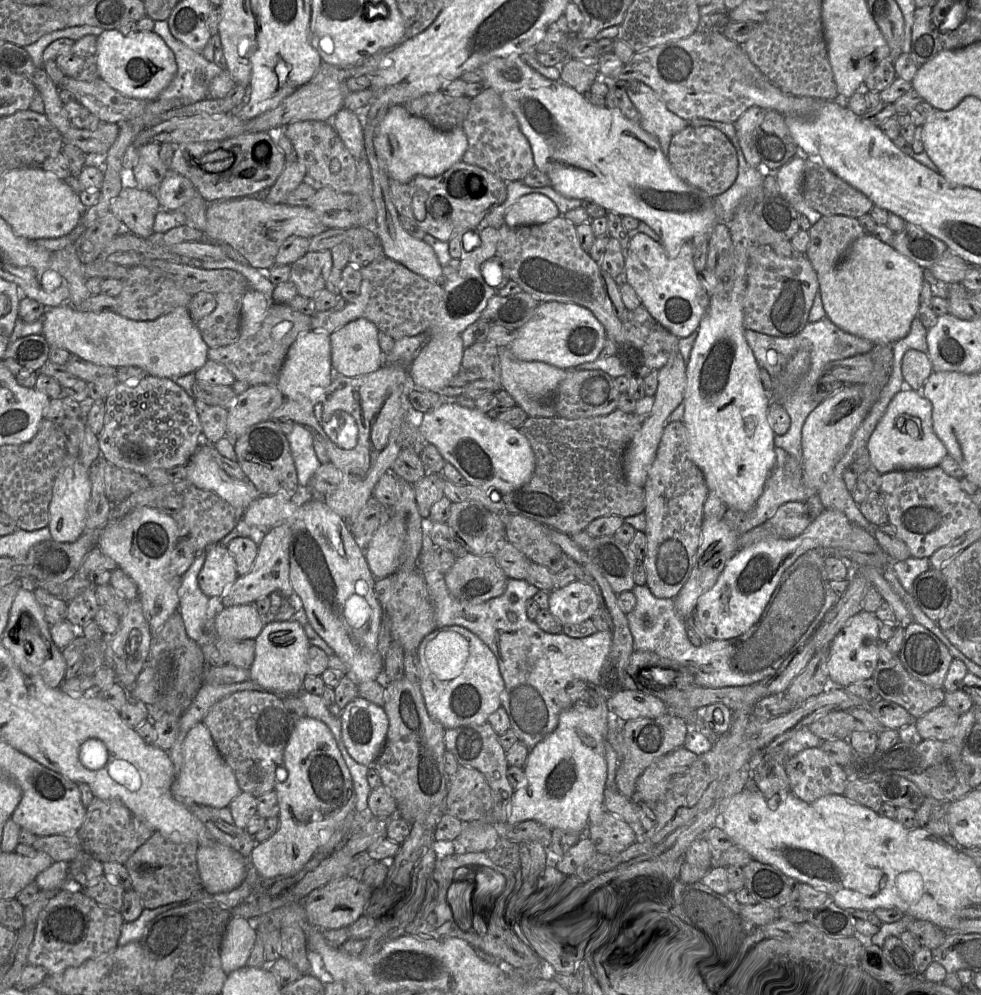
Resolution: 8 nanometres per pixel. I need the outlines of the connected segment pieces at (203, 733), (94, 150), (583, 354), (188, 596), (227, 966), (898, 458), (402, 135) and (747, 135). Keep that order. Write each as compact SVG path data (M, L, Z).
M203 722L197 723L188 731L182 744L182 755L181 770L171 786L173 796L183 799L188 805L224 808L242 791L233 770L221 756L208 727Z
M100 121L95 130L77 129L71 127L61 133L64 144L72 144L80 148L85 154L106 154L115 142L120 128L117 123L103 123Z
M557 301L540 302L533 316L517 331L516 339L508 346L516 359L544 362L563 370L595 361L606 339L603 325L589 309Z
M199 553L189 569L181 576L178 591L178 610L189 638L199 641L205 633L209 598L198 585L198 574L205 562L205 554Z
M230 919L220 949L221 965L226 974L247 965L256 939L257 931L252 920Z
M907 382L901 384L901 390L890 401L867 442L867 449L880 474L894 470L931 469L938 467L948 455L933 430L931 402L919 396Z
M391 105L379 125L375 148L383 159L391 179L408 183L418 175L436 177L460 162L467 150L467 136L462 127L440 131L426 120L410 114L403 105Z
M760 107L748 108L735 122L736 136L746 162L752 168L757 168L761 160L756 152L752 135L754 130L762 123L766 110Z

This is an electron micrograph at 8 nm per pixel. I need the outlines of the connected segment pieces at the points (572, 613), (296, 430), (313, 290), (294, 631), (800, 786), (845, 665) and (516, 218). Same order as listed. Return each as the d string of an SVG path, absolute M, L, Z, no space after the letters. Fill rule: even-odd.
M577 579L563 588L553 589L549 594L548 610L562 625L578 624L591 619L600 608L599 597L593 587Z
M294 424L293 430L287 435L298 483L303 487L308 486L310 478L321 465L314 451L312 431L309 428Z
M331 250L307 252L291 264L289 281L293 282L298 294L313 299L313 296L325 288L326 280L333 267Z
M295 620L265 621L260 634L255 640L255 656L248 668L249 679L263 687L266 692L273 692L282 699L302 691L306 673L306 660L311 644L303 626Z
M807 748L785 763L790 791L800 800L812 803L827 795L844 795L848 777L844 768L820 748Z
M861 611L849 619L827 647L830 682L845 687L872 678L878 661L879 627L880 620L874 613Z
M529 193L521 196L507 211L504 224L509 227L542 224L560 215L556 204L547 196Z

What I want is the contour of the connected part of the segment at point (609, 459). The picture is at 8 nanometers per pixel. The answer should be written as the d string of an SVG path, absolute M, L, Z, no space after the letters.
M617 409L606 416L579 419L528 416L518 430L527 438L534 452L535 470L528 483L502 495L508 513L535 520L569 536L584 531L593 520L600 517L626 518L644 513L644 490L627 481L624 472L624 456L645 418Z

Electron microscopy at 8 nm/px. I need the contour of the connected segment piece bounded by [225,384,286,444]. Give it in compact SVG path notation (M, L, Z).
M276 384L249 387L237 395L235 403L227 409L225 437L234 444L249 427L270 420L271 414L285 401Z

